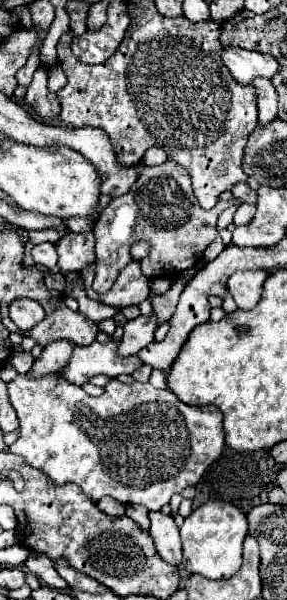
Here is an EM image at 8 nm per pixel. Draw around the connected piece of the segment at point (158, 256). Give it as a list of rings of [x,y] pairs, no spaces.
[[[172,160],[160,164],[160,166],[142,166],[138,180],[130,188],[128,194],[114,198],[104,212],[100,214],[96,226],[94,226],[94,238],[96,238],[96,270],[104,268],[102,274],[98,274],[98,282],[94,278],[92,288],[100,294],[108,292],[118,278],[118,272],[132,262],[130,246],[138,240],[150,242],[150,254],[140,260],[142,272],[148,278],[178,274],[186,268],[192,268],[202,258],[206,246],[218,236],[216,232],[216,220],[222,210],[236,204],[236,198],[240,202],[256,202],[256,190],[252,190],[246,182],[236,184],[232,188],[234,198],[228,202],[218,202],[212,210],[202,210],[192,194],[192,184],[188,172],[174,164]]]

